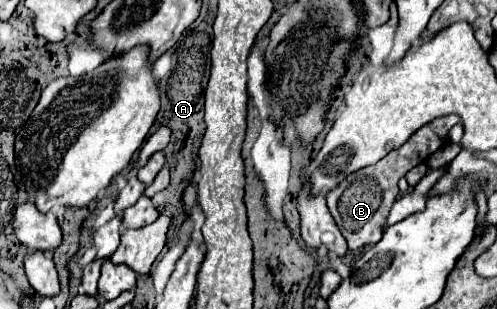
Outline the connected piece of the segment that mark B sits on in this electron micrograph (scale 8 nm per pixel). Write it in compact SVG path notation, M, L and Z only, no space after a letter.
M446 115L430 121L428 125L420 127L402 147L390 151L384 159L380 159L376 165L364 167L352 177L344 179L336 189L330 189L326 195L328 209L342 231L344 239L348 241L348 249L360 249L360 247L370 247L376 245L382 237L382 225L390 213L392 203L398 197L398 179L406 175L412 167L424 163L432 153L436 153L440 147L448 143L448 131L452 125L460 123L460 117L456 115Z

